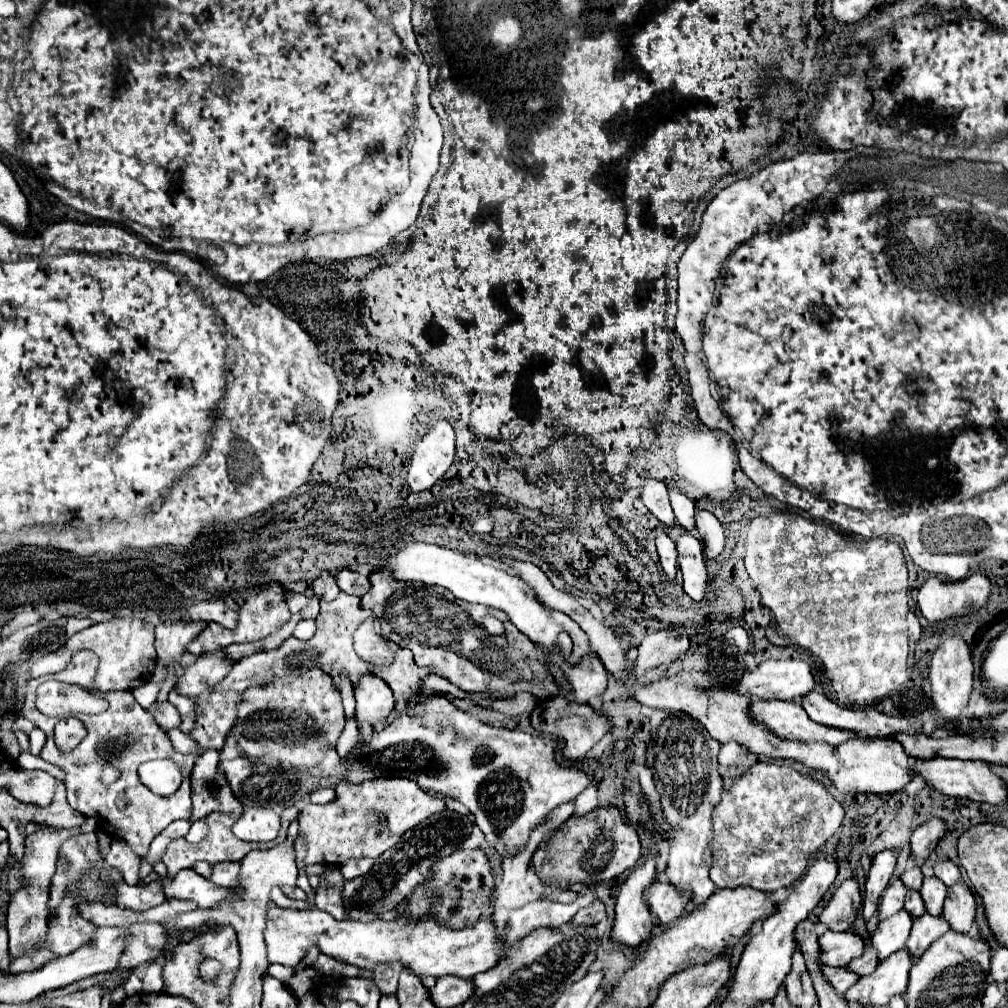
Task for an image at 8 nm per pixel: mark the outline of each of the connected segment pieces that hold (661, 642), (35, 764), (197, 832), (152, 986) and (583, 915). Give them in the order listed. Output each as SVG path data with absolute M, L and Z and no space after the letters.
M658 630L648 634L638 646L638 658L634 660L636 680L640 684L658 682L668 674L668 668L688 650L690 640L680 638L678 630Z
M22 752L22 754L18 756L16 764L18 764L22 770L32 770L32 768L36 768L36 770L44 770L44 772L52 774L56 780L64 780L64 772L62 772L60 768L44 762L40 756L34 756L34 754L30 754L30 752Z
M202 818L202 820L198 820L198 822L192 824L190 832L186 834L186 840L188 842L202 842L206 838L206 834L208 834L206 830L208 830L208 824L206 824L206 818Z
M158 962L148 964L142 978L144 992L160 992L162 990L162 966Z
M592 902L590 906L586 908L580 908L576 912L576 916L572 918L572 924L582 924L582 926L596 926L600 920L606 918L606 910L604 910L604 904L602 902Z

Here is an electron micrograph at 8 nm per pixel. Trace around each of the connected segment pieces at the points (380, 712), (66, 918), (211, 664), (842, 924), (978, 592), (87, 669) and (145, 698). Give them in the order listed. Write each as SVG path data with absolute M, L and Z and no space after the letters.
M364 674L362 684L354 690L356 696L356 722L368 722L370 726L384 726L388 714L394 710L394 696L384 680L374 674Z
M70 896L64 898L62 906L58 908L58 916L54 918L54 924L48 924L48 936L44 946L48 950L54 950L58 956L66 956L88 944L96 932L96 926L80 914L76 902L78 900Z
M216 650L216 652L210 652L210 654L202 654L196 660L196 664L188 666L180 674L180 678L176 682L176 688L184 696L196 698L204 690L208 690L210 686L214 686L216 682L226 678L230 668L232 668L232 662L224 658L222 650Z
M854 878L842 882L834 896L830 898L828 906L820 912L818 920L834 932L846 932L854 922L860 908L860 888Z
M972 574L962 582L942 582L932 576L918 592L918 606L928 622L944 622L980 610L988 596L990 580L982 574Z
M82 650L72 656L72 662L68 664L66 670L58 674L50 674L46 678L60 680L60 682L72 682L72 684L86 684L86 678L96 676L96 666L98 666L98 656L94 656L94 652L90 650Z
M156 682L142 684L140 688L134 690L134 698L142 708L150 708L156 702L156 694L158 694L158 684Z

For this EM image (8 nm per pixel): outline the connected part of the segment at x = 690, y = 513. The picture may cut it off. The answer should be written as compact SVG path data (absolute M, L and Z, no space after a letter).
M670 490L670 500L672 500L672 508L674 508L678 524L688 532L694 530L696 528L696 522L694 522L696 508L694 508L692 500L688 496L684 496L682 492L678 492L678 490Z

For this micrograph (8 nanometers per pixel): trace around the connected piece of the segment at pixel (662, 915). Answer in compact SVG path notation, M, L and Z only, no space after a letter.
M668 882L650 884L644 892L644 900L648 910L662 922L668 924L680 918L690 902L690 892L678 892L678 888L670 886Z

